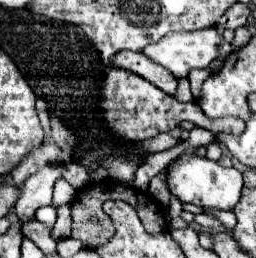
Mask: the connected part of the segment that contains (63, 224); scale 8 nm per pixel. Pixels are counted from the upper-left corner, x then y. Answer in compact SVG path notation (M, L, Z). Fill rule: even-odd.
M59 206L57 208L57 222L55 222L55 228L53 228L53 238L59 240L59 238L67 238L71 232L71 212L69 212L69 206Z

